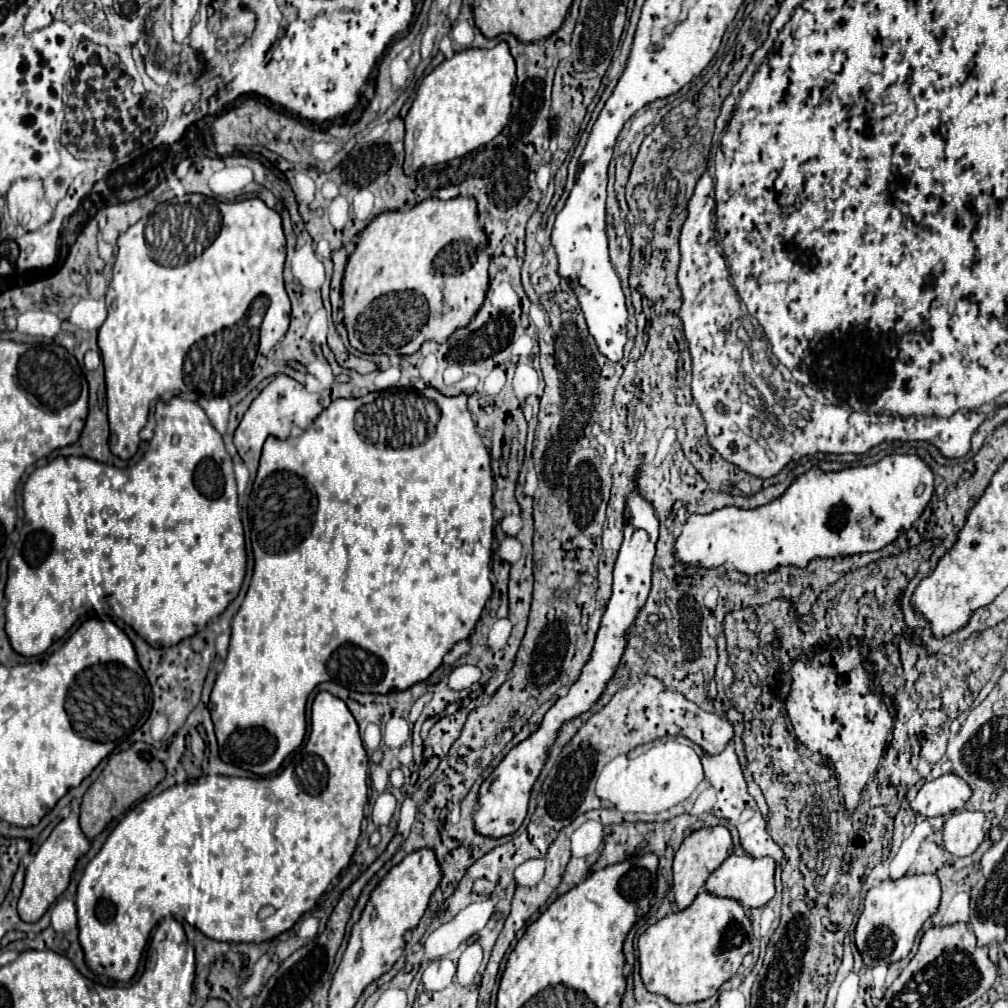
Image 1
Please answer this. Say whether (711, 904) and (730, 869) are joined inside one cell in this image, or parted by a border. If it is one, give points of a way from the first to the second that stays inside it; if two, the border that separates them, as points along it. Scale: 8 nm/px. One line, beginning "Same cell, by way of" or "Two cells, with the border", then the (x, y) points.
Two cells, with the border (704, 889), (712, 895), (718, 895), (718, 897), (736, 899), (748, 911)

